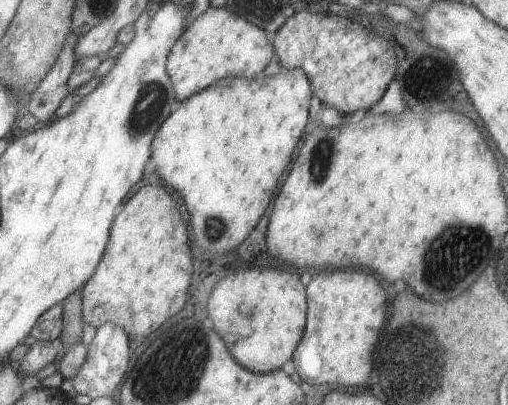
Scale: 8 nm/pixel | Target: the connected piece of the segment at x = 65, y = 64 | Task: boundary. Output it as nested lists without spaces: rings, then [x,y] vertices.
[[[74,31],[70,33],[65,46],[51,72],[41,81],[37,90],[33,93],[28,111],[37,118],[41,126],[51,123],[55,117],[55,111],[63,103],[63,99],[70,95],[69,77],[77,65],[76,48],[80,37]]]

